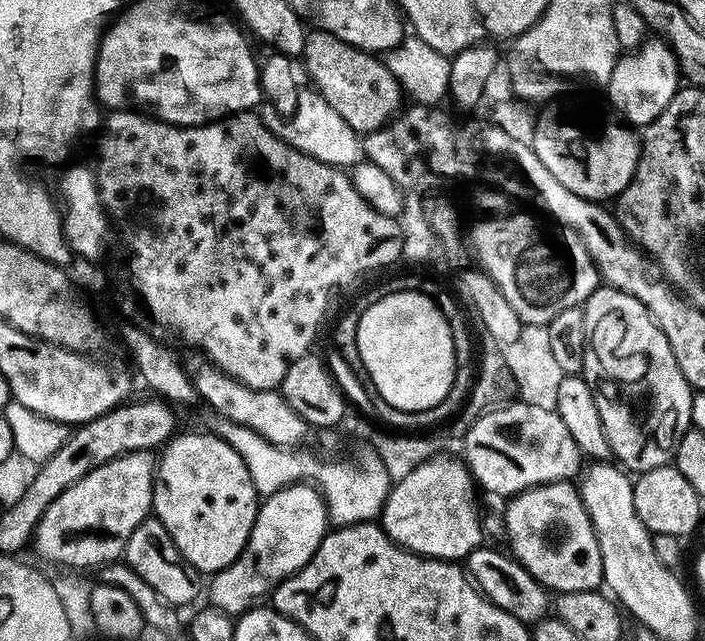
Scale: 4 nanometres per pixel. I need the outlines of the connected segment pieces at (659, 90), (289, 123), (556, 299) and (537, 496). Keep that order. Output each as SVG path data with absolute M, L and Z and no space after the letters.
M648 38L637 48L625 51L617 60L606 91L609 102L625 116L623 119L629 125L643 126L658 118L662 110L666 110L670 98L674 98L681 84L680 67L668 43L659 38Z
M301 87L292 111L285 117L286 123L275 127L276 135L290 145L291 148L326 162L339 169L350 169L352 166L365 161L364 147L359 135L352 127L347 126L342 116L324 98L320 92L309 87Z
M500 214L495 218L480 218L480 221L472 228L472 233L467 234L466 244L472 247L472 252L476 255L479 271L484 272L486 275L497 284L497 288L502 294L505 295L506 301L510 302L510 306L517 311L520 319L524 324L543 324L547 326L558 314L562 314L562 310L570 310L571 308L579 308L583 305L584 301L590 298L590 294L595 292L598 287L598 273L594 262L590 258L590 254L586 250L586 246L582 242L582 238L578 238L576 232L571 232L569 228L557 226L555 223L547 222L543 224L540 220L535 220L532 216L508 216L509 214Z
M572 480L550 481L548 484L534 485L507 501L502 508L504 518L504 536L512 549L511 555L541 585L555 593L573 593L574 590L595 591L603 585L602 550L586 514L586 506L580 497L579 487Z

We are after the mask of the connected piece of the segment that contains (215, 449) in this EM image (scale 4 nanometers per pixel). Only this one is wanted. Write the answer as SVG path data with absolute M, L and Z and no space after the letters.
M181 431L163 445L156 461L156 483L152 485L152 512L155 519L166 526L182 558L186 558L197 573L215 574L230 566L242 554L254 526L258 493L250 478L250 470L246 470L246 462L238 458L236 451L221 436L203 431Z

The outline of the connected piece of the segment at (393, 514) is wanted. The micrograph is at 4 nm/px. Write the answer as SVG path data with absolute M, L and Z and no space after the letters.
M437 454L393 483L378 523L399 548L434 560L460 562L481 547L480 539L486 536L481 517L478 512L476 516L472 505L476 500L475 491L472 474L463 459Z

